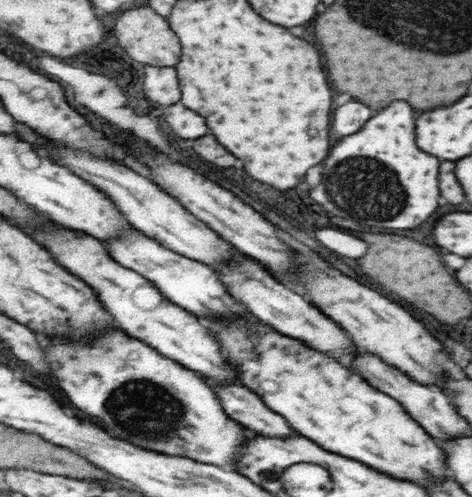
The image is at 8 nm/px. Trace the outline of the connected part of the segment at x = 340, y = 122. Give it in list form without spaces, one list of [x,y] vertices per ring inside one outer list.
[[[349,101],[333,111],[333,135],[345,137],[361,129],[361,125],[373,115],[373,111],[357,101]]]

